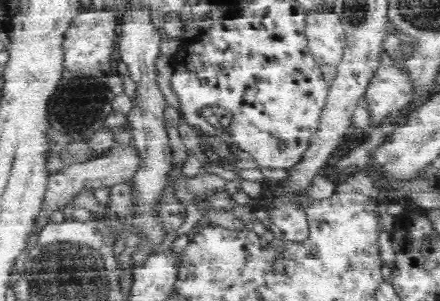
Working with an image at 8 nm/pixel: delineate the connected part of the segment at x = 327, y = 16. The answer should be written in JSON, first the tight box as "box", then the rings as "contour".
{"box":[306,12,346,69],"contour":[[[333,12],[310,13],[306,20],[307,49],[316,64],[337,69],[346,46],[340,17]]]}

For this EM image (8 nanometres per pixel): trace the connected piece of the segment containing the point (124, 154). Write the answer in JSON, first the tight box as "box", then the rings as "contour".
{"box":[33,141,140,232],"contour":[[[134,141],[132,143],[120,143],[109,148],[107,153],[101,154],[96,159],[85,162],[73,163],[63,166],[60,170],[48,173],[46,177],[45,193],[41,204],[39,216],[34,217],[33,232],[38,232],[49,220],[49,215],[55,210],[68,212],[72,197],[84,187],[102,186],[114,187],[116,184],[132,184],[135,174],[140,168],[140,151]]]}

